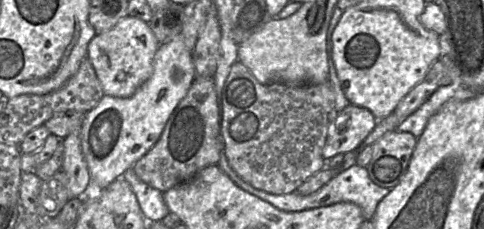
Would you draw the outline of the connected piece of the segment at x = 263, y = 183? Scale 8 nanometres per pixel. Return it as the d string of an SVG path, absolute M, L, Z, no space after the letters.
M237 60L230 68L220 100L224 154L234 172L252 187L275 195L295 192L304 181L323 170L326 160L322 152L337 114L335 92L329 80L317 85L262 84Z

